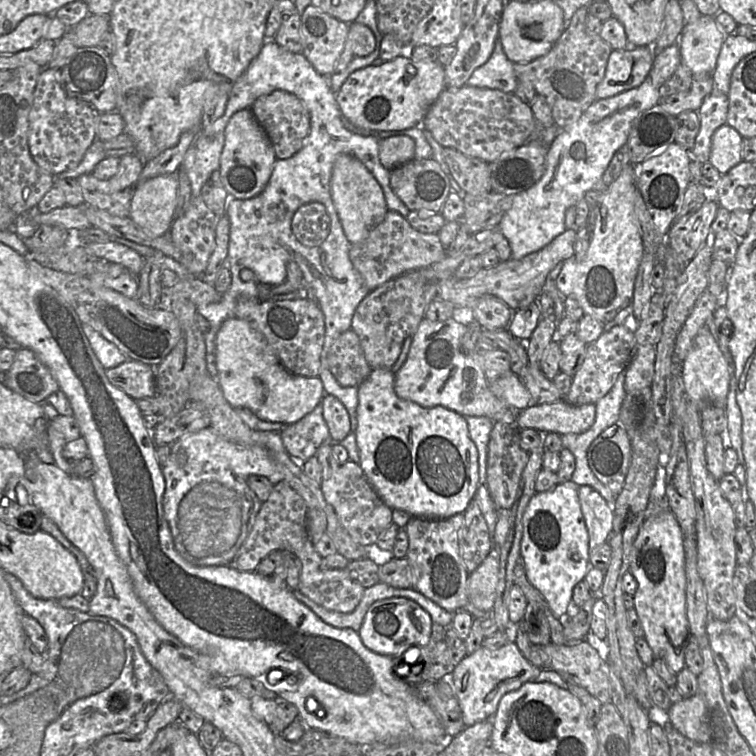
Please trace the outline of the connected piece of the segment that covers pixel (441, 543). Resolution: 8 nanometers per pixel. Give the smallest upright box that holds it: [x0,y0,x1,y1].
[405,514,469,613]

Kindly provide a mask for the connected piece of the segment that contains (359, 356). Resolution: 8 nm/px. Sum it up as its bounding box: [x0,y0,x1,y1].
[327,328,372,387]

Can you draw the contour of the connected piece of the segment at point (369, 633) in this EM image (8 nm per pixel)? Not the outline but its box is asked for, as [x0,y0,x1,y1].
[358,597,432,657]

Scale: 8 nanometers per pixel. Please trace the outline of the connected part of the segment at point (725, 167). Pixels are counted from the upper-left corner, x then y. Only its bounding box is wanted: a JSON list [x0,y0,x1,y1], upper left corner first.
[709,123,743,175]

